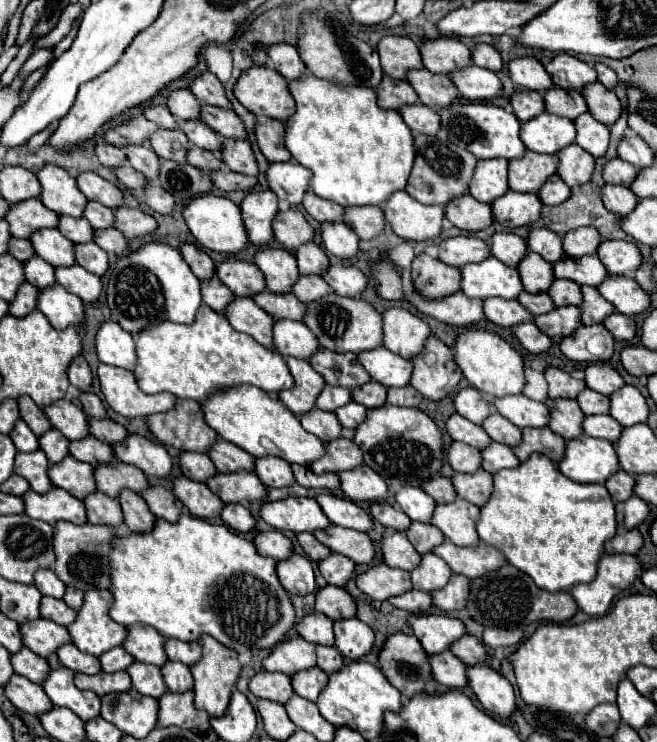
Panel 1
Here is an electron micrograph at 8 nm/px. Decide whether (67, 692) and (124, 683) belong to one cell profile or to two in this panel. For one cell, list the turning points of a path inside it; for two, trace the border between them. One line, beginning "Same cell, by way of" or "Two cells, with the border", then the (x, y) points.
Two cells, with the border (75, 673), (74, 682), (79, 689), (95, 692), (97, 693), (97, 695), (99, 695), (99, 697), (102, 698)

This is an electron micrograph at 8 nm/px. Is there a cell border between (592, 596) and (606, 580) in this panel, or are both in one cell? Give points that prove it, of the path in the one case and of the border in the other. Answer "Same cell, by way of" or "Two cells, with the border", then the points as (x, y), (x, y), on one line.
Same cell, by way of (601, 589)

